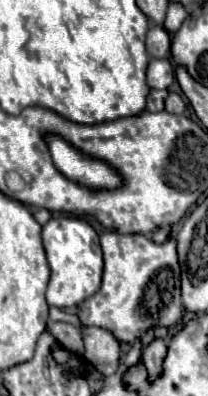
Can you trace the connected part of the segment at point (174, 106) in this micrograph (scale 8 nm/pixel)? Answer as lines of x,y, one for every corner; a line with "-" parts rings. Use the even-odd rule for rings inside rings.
169,94
169,98
165,100
165,110
169,114
183,114
183,110
185,110
183,98
179,94

